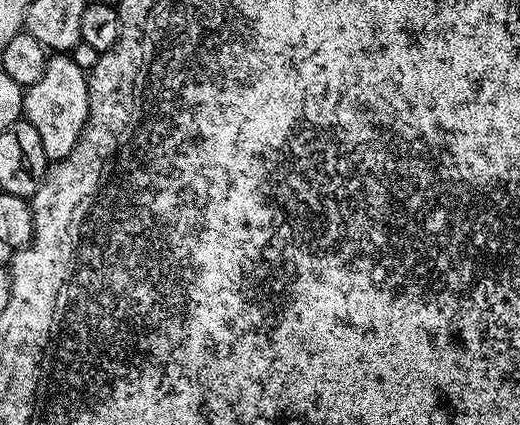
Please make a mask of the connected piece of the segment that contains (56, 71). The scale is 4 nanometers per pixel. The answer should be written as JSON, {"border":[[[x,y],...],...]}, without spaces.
{"border":[[[51,55],[47,58],[41,79],[26,86],[23,94],[23,117],[33,127],[37,127],[37,135],[41,135],[41,147],[45,147],[48,162],[63,161],[83,134],[89,111],[88,84],[88,74],[77,67],[77,63],[73,63],[70,55]]]}

